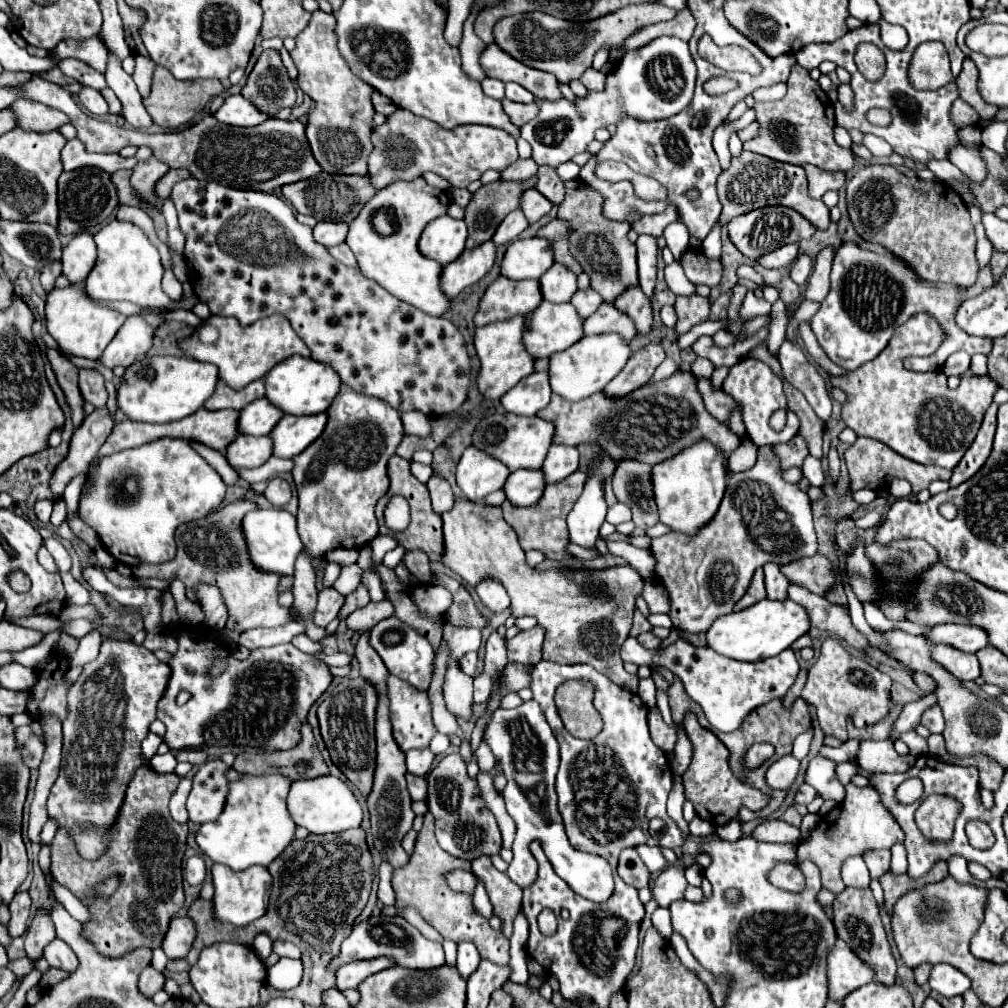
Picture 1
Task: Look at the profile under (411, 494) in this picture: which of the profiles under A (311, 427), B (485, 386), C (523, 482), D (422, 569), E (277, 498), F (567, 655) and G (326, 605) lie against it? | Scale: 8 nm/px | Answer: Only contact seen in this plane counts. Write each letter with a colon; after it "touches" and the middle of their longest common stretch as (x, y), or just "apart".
A: apart
B: apart
C: apart
D: touches (421, 550)
E: apart
F: touches (443, 537)
G: apart

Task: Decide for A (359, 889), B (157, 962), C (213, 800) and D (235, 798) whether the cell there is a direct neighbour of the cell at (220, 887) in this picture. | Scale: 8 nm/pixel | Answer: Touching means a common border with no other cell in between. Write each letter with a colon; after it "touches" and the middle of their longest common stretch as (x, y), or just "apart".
A: touches (252, 920)
B: apart
C: apart
D: touches (240, 870)

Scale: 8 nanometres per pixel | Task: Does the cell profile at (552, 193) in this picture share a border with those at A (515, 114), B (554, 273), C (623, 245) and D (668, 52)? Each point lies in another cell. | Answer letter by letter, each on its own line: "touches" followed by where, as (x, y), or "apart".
A: apart
B: apart
C: touches (564, 194)
D: touches (549, 165)

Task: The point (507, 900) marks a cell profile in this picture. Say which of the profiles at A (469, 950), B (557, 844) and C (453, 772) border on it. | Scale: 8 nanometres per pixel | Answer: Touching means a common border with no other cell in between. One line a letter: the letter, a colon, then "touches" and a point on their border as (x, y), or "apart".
A: apart
B: touches (513, 881)
C: touches (480, 856)

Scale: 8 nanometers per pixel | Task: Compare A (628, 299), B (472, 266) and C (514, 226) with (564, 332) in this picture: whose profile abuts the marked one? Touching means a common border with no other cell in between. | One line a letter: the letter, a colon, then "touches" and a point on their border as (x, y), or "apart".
A: apart
B: apart
C: apart

